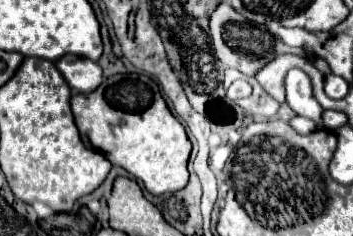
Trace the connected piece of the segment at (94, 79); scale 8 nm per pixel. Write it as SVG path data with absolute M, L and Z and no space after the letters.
M63 55L55 65L71 91L89 93L97 89L97 85L101 85L103 71L95 61L89 61L79 55Z

